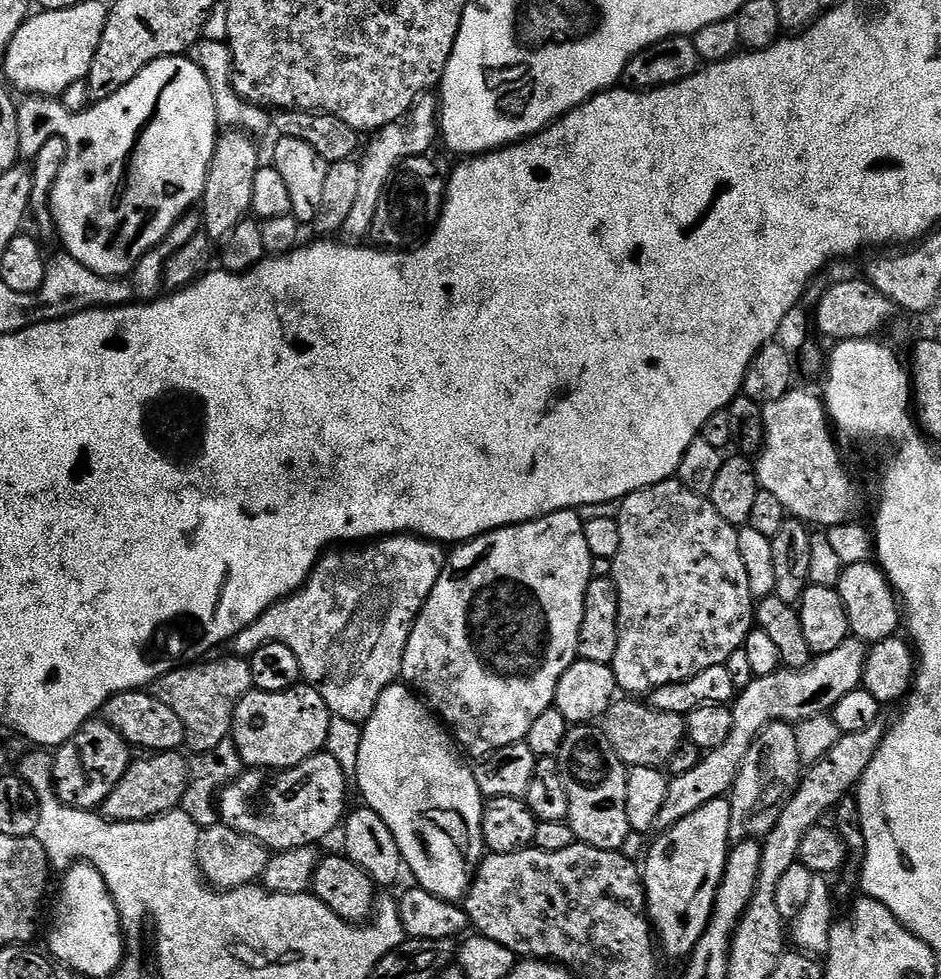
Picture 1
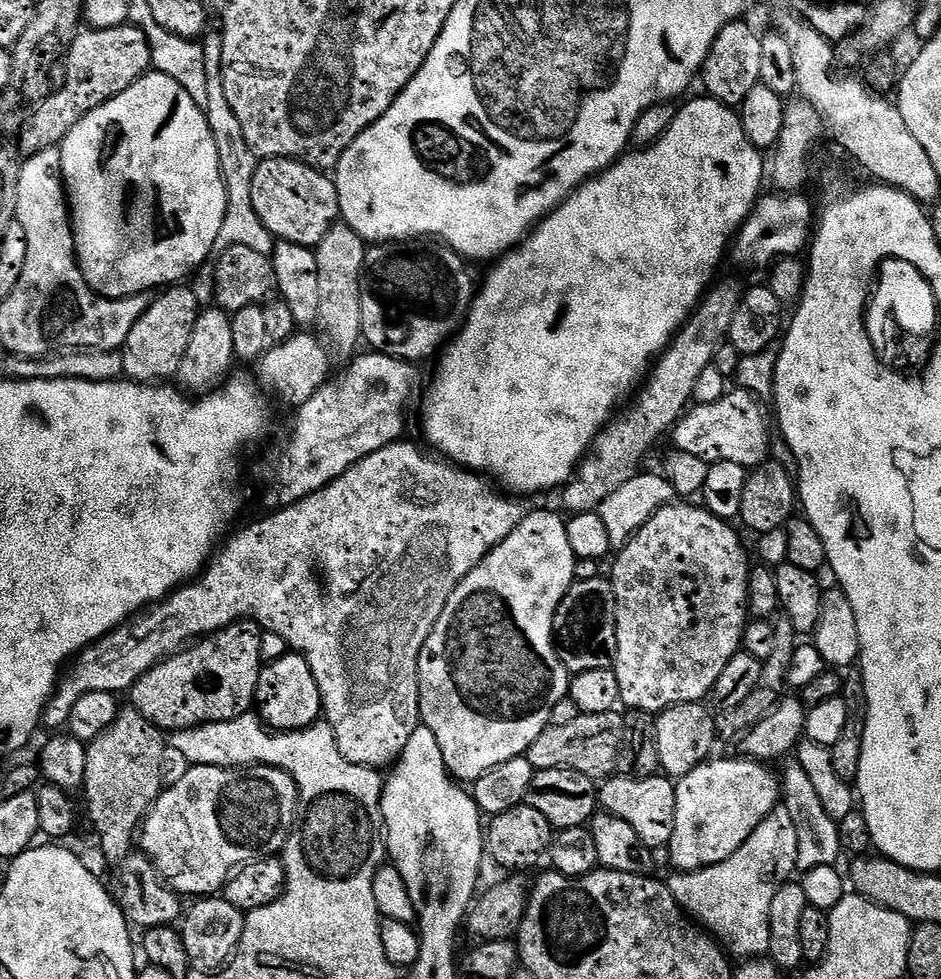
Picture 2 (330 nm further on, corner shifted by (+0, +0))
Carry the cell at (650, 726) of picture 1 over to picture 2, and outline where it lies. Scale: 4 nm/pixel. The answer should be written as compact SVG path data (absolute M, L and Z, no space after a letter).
M613 710L606 714L582 714L570 722L570 726L554 726L549 724L546 731L538 734L526 753L528 761L537 772L554 770L555 768L573 768L593 778L607 778L616 772L616 759L620 753L620 743L624 737L624 716Z

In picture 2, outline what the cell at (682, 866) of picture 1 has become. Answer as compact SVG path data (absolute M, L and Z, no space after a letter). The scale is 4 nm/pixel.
M710 758L705 764L699 764L694 770L690 770L690 774L679 777L675 781L676 797L678 798L678 814L674 814L674 838L670 838L666 852L672 855L673 869L681 872L697 872L700 868L709 868L718 862L722 862L726 858L730 858L730 854L734 854L734 850L738 850L738 846L742 846L742 842L746 842L746 838L750 838L750 834L754 834L754 830L769 816L774 809L778 807L782 800L782 780L779 775L776 776L771 772L767 763L751 758L739 758L740 760L716 760Z

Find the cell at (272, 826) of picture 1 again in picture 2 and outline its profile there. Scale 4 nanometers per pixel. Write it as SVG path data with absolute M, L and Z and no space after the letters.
M198 764L176 785L165 787L152 805L138 833L143 855L152 861L169 888L181 897L203 898L219 893L237 868L261 856L279 853L292 825L296 823L298 793L294 778L282 768L269 764L249 764L243 768L223 768L220 764Z

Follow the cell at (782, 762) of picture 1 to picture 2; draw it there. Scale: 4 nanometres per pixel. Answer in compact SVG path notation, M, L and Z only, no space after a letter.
M778 806L762 823L722 862L709 868L700 868L697 872L677 871L676 876L667 877L670 894L680 903L680 907L695 923L707 930L733 957L760 958L770 946L770 905L774 903L774 894L793 879L792 872L797 871L798 830L794 830L794 821L787 810Z

